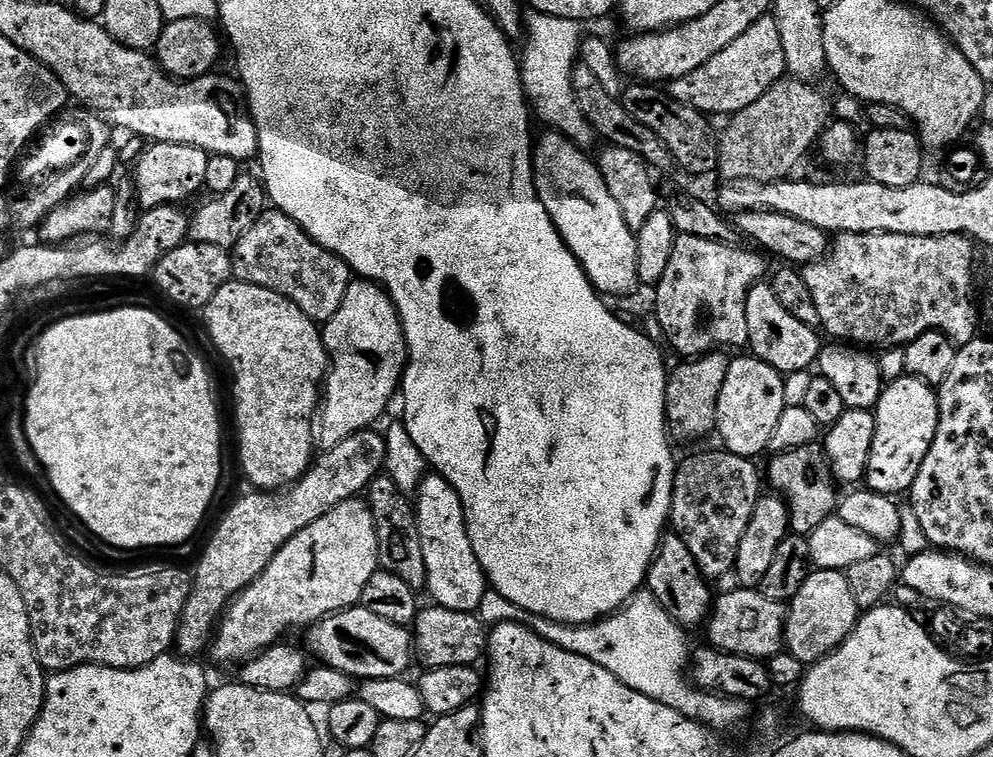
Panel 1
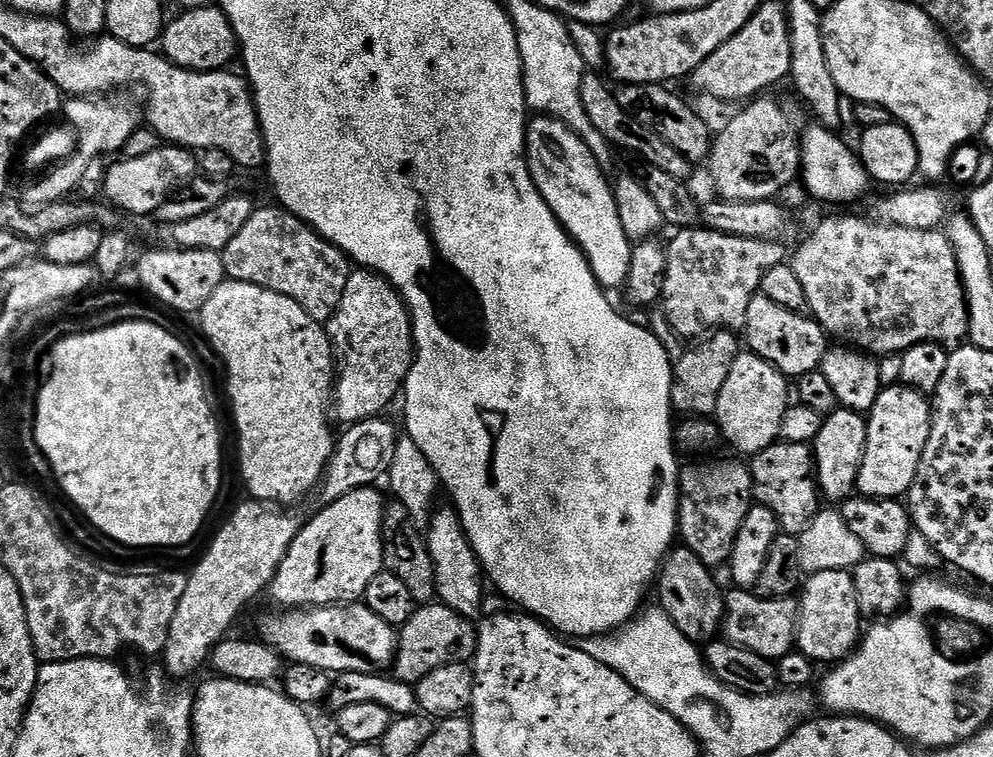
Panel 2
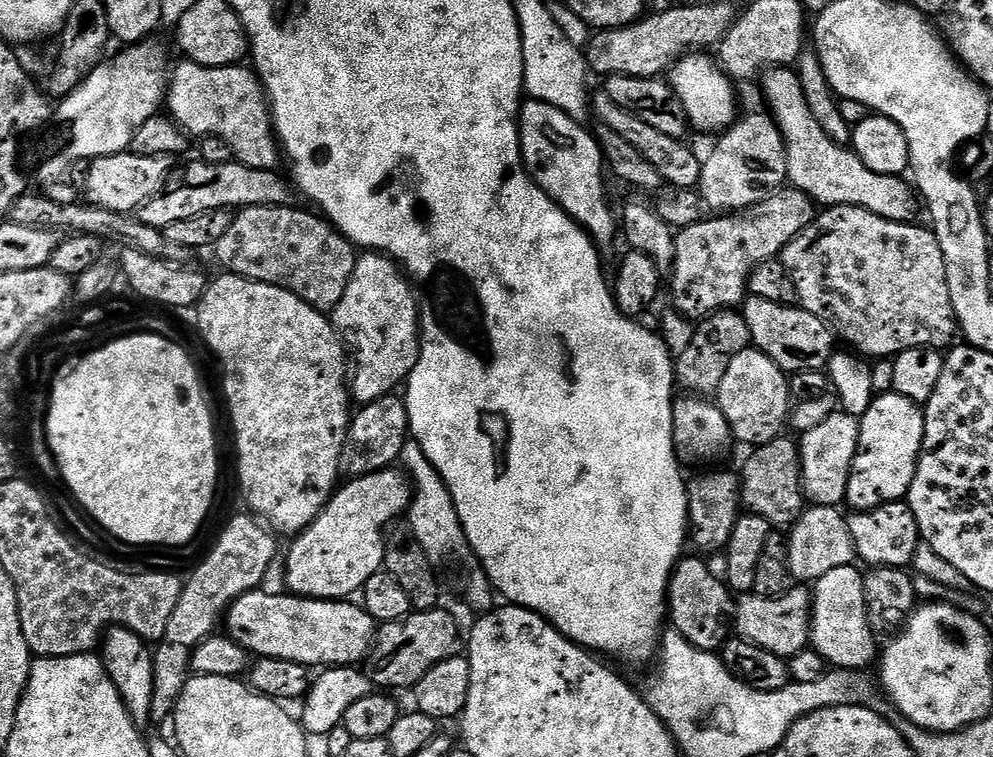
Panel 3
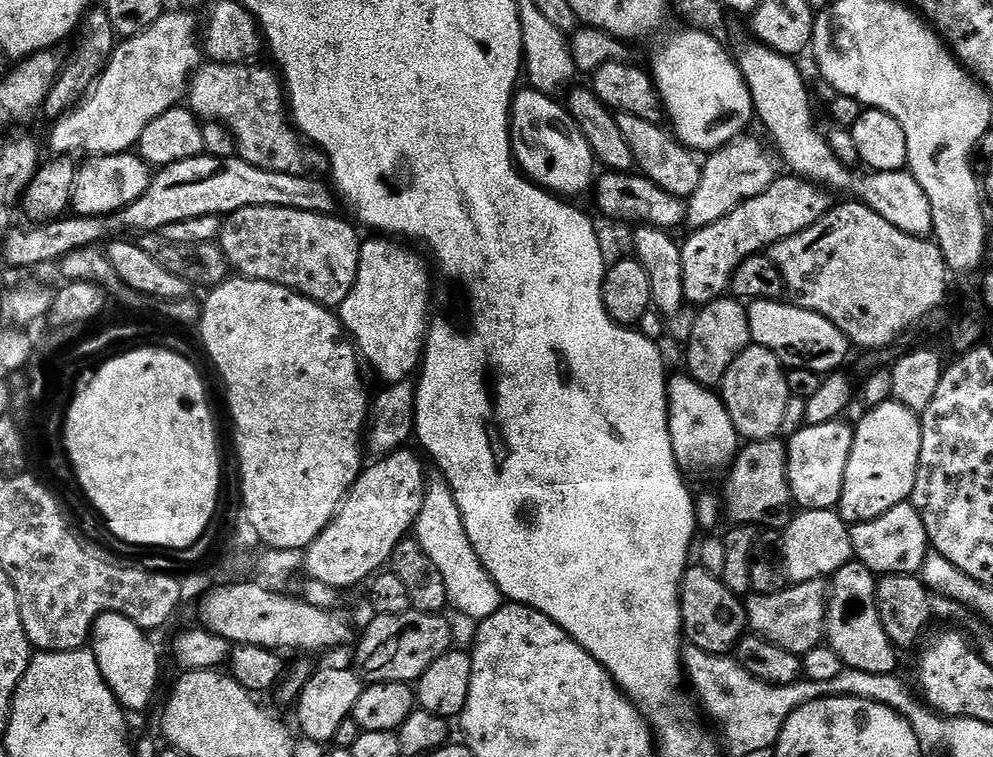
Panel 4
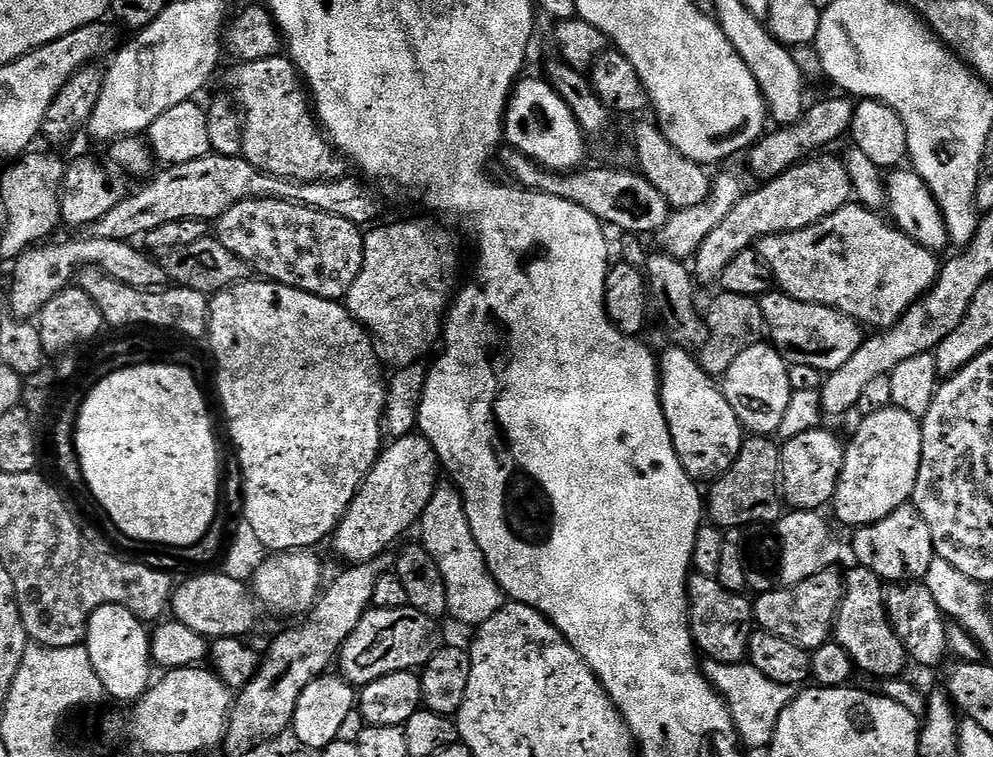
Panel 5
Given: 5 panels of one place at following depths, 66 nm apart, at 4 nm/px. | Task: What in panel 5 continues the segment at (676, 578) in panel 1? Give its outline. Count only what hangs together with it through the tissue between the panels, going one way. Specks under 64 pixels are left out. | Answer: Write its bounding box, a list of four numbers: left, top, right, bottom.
[688,574,754,664]

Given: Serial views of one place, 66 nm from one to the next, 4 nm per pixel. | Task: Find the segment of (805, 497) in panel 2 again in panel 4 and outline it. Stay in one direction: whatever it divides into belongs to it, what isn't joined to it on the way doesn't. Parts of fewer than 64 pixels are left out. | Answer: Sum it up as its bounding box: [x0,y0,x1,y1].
[722,439,794,530]

